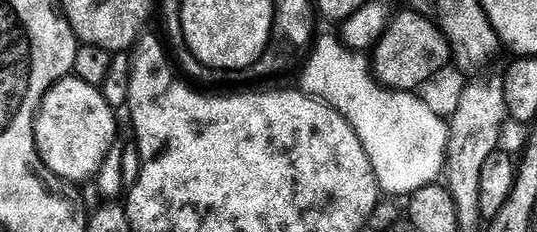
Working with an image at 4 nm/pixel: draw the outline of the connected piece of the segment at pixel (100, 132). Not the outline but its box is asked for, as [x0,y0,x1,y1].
[31,76,117,182]

